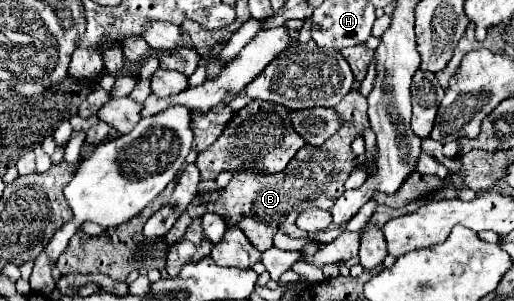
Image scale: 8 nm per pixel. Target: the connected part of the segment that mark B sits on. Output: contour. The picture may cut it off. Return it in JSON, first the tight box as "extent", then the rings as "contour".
{"extent":[166,89,370,253],"contour":[[[354,89],[350,91],[342,103],[338,103],[338,115],[344,119],[344,127],[332,135],[322,147],[310,147],[304,145],[294,159],[288,163],[286,169],[290,171],[280,171],[272,175],[258,175],[252,171],[238,171],[234,173],[234,179],[230,181],[228,187],[212,193],[198,193],[190,207],[182,213],[182,219],[170,229],[170,235],[166,235],[166,253],[170,247],[184,237],[186,229],[192,225],[192,221],[202,219],[206,213],[216,213],[220,215],[226,225],[236,225],[240,227],[248,241],[254,243],[258,251],[266,251],[272,247],[272,237],[276,233],[284,233],[288,237],[306,237],[304,231],[296,227],[296,217],[308,209],[308,207],[320,207],[320,209],[332,209],[336,199],[344,193],[344,181],[346,177],[358,167],[356,165],[356,155],[352,151],[352,141],[356,137],[362,137],[362,133],[370,127],[368,115],[366,115],[366,97]]]}

